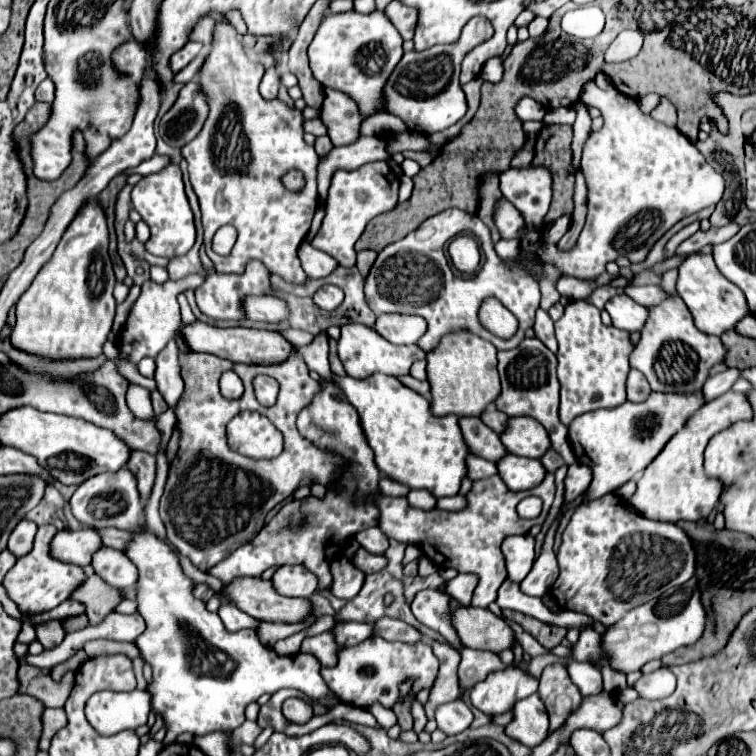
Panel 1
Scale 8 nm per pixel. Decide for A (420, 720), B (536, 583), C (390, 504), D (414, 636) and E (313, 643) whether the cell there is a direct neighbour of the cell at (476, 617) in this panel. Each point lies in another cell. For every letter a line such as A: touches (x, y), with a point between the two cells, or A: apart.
A: apart
B: apart
C: touches (479, 607)
D: apart
E: apart

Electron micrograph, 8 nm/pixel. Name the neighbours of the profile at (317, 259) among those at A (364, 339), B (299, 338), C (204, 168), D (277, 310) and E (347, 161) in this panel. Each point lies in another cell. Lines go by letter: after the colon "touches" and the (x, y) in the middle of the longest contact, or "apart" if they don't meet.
A: apart
B: apart
C: touches (299, 258)
D: apart
E: apart

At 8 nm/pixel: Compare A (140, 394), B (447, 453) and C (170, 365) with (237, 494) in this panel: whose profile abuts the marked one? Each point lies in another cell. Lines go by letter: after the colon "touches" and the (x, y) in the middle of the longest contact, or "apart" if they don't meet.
A: apart
B: touches (303, 361)
C: touches (182, 378)

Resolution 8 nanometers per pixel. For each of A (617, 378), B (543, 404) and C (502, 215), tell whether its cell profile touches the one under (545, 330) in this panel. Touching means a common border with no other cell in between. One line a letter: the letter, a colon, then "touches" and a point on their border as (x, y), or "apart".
A: touches (555, 338)
B: touches (544, 344)
C: apart

